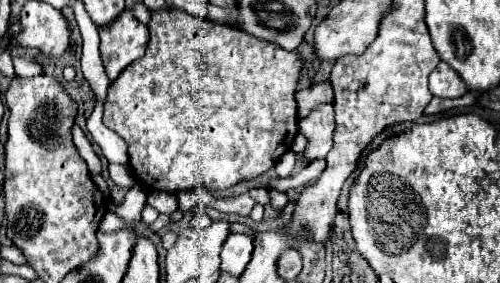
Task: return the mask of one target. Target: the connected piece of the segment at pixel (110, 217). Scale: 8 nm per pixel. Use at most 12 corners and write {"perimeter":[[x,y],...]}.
{"perimeter":[[107,213],[99,225],[101,231],[123,227],[123,219]]}

